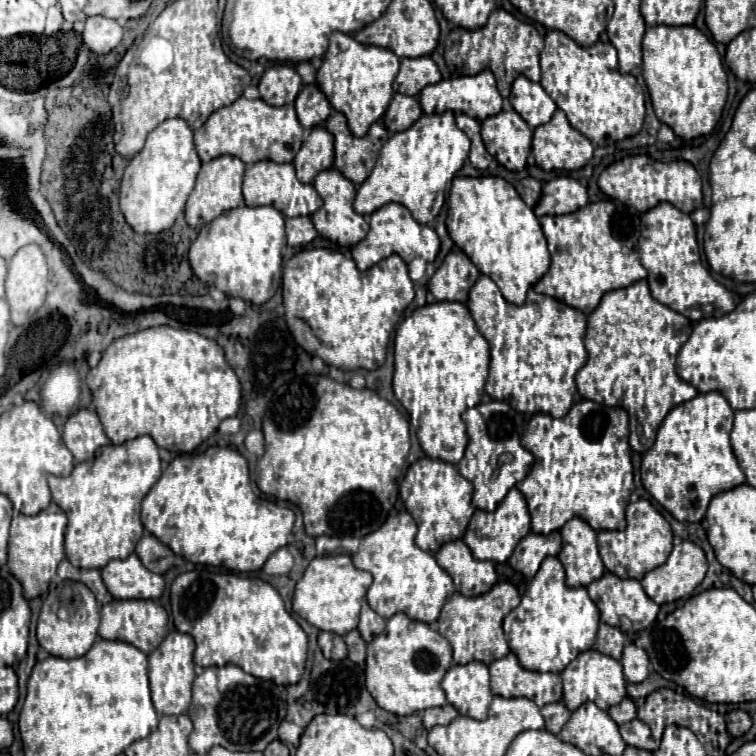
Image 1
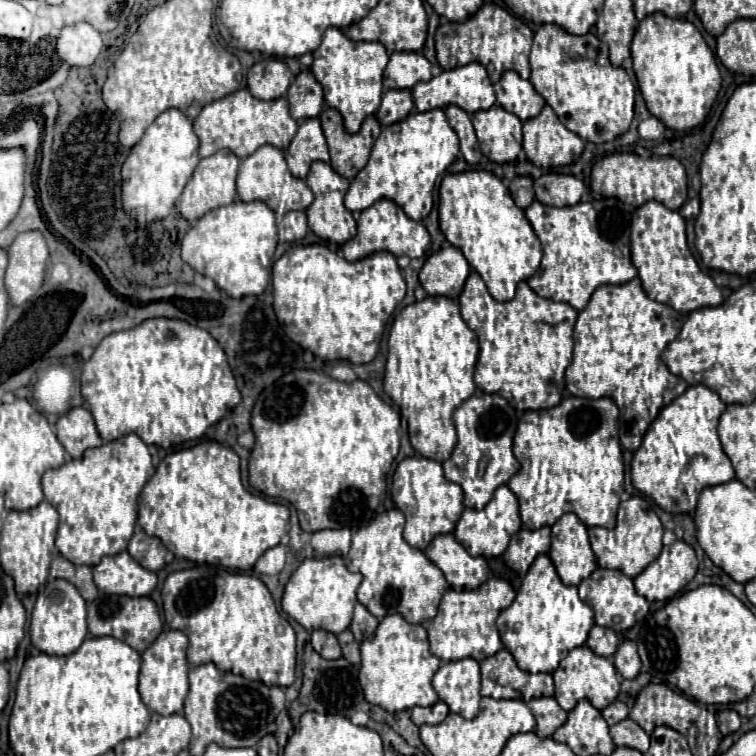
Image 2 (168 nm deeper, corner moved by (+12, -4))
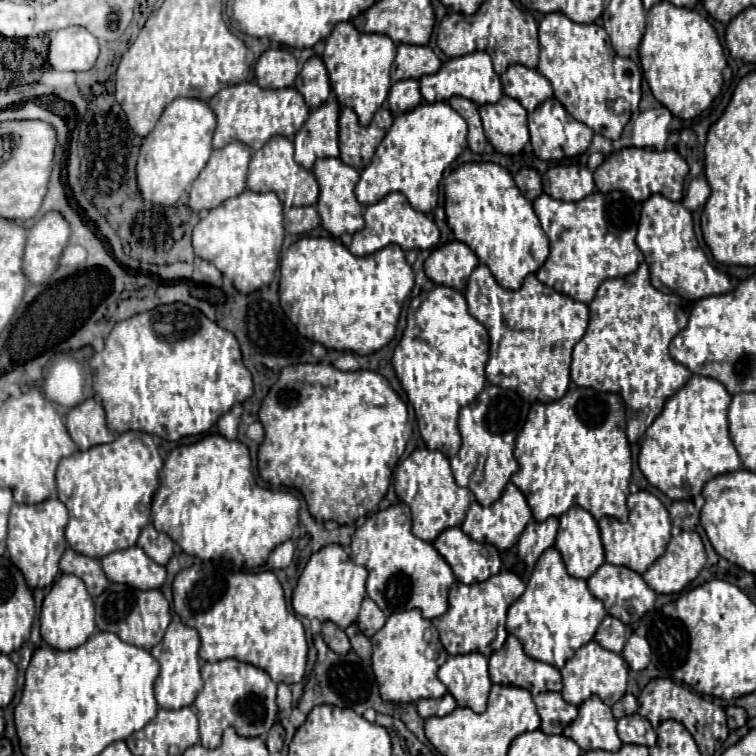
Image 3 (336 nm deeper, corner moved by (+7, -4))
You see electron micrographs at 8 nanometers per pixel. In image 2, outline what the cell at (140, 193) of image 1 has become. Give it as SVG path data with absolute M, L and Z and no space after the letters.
M176 107L166 109L146 129L142 139L132 147L122 165L124 211L132 215L140 225L164 219L172 211L184 185L192 177L198 161L198 137L194 133L190 117Z

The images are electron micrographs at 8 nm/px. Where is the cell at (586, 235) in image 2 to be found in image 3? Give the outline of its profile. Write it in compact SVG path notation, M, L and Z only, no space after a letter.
M543 193L533 205L537 205L537 217L551 243L551 253L537 271L537 279L557 293L581 303L591 303L601 281L611 277L621 279L635 273L643 263L643 253L635 243L641 203L627 207L627 197L619 195L619 199L615 199L603 193L591 193L581 201L565 203Z

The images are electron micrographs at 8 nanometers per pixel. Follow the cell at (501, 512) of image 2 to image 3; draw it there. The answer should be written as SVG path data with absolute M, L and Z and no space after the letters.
M509 483L507 489L503 491L503 495L493 505L481 507L479 503L473 503L469 507L469 511L467 511L467 517L465 517L463 525L461 525L461 529L473 541L489 543L489 545L495 545L497 549L503 551L503 549L513 547L519 541L519 537L521 537L521 533L523 533L523 529L525 529L525 525L529 521L531 521L531 509L529 509L529 505L525 501L525 495L513 483Z

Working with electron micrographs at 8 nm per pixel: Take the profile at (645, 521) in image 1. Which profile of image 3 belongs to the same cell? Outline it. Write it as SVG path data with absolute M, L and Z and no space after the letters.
M647 491L631 493L627 497L627 507L629 507L629 521L627 523L619 523L613 517L603 517L599 521L605 559L611 565L623 565L623 567L629 567L637 573L645 573L647 567L651 563L655 563L665 553L667 543L671 539L669 513L663 507L663 503Z

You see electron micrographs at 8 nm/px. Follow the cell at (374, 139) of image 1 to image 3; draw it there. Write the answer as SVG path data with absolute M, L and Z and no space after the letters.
M343 107L339 115L339 159L357 171L363 171L371 163L375 149L391 123L393 117L387 107L381 107L367 127L359 125L357 115L349 107Z

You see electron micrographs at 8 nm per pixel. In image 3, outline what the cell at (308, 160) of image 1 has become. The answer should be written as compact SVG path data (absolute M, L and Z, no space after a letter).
M327 101L317 109L311 109L309 119L297 131L295 143L295 161L311 169L319 157L339 157L337 147L337 119L341 105L337 101Z

